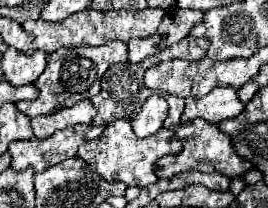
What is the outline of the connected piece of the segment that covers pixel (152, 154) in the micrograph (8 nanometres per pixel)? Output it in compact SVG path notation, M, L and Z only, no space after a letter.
M118 119L114 123L110 123L104 133L98 139L86 141L78 147L76 157L80 157L94 173L98 173L102 179L106 181L122 181L126 185L152 185L158 181L156 173L154 173L154 163L170 153L178 153L182 149L180 139L174 135L174 131L170 129L160 129L156 135L138 139L132 131L130 121Z

